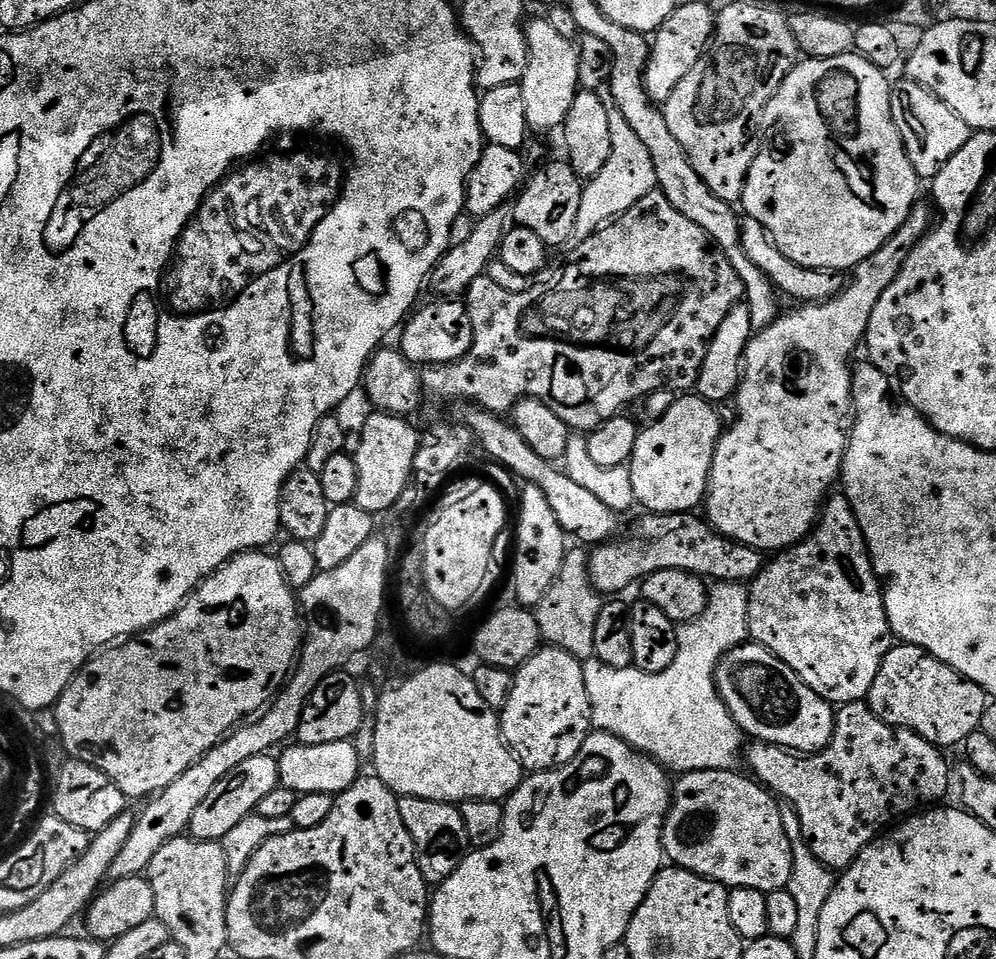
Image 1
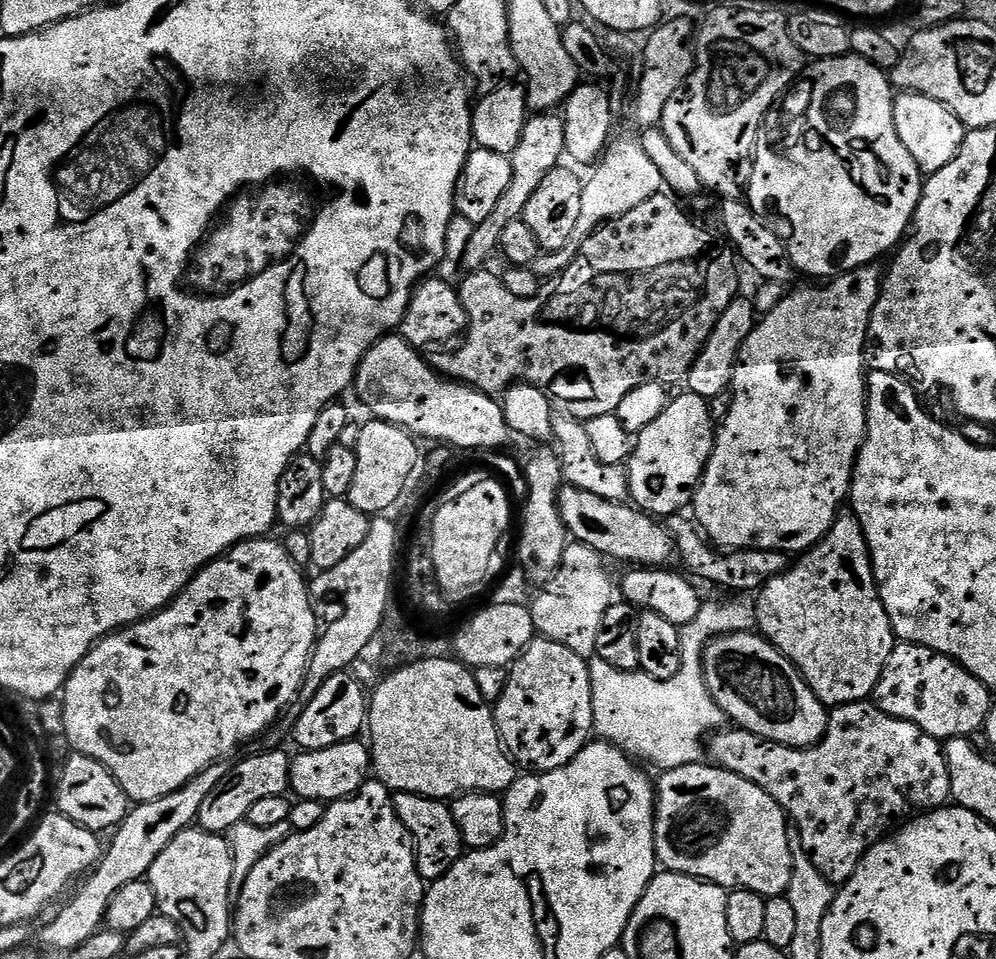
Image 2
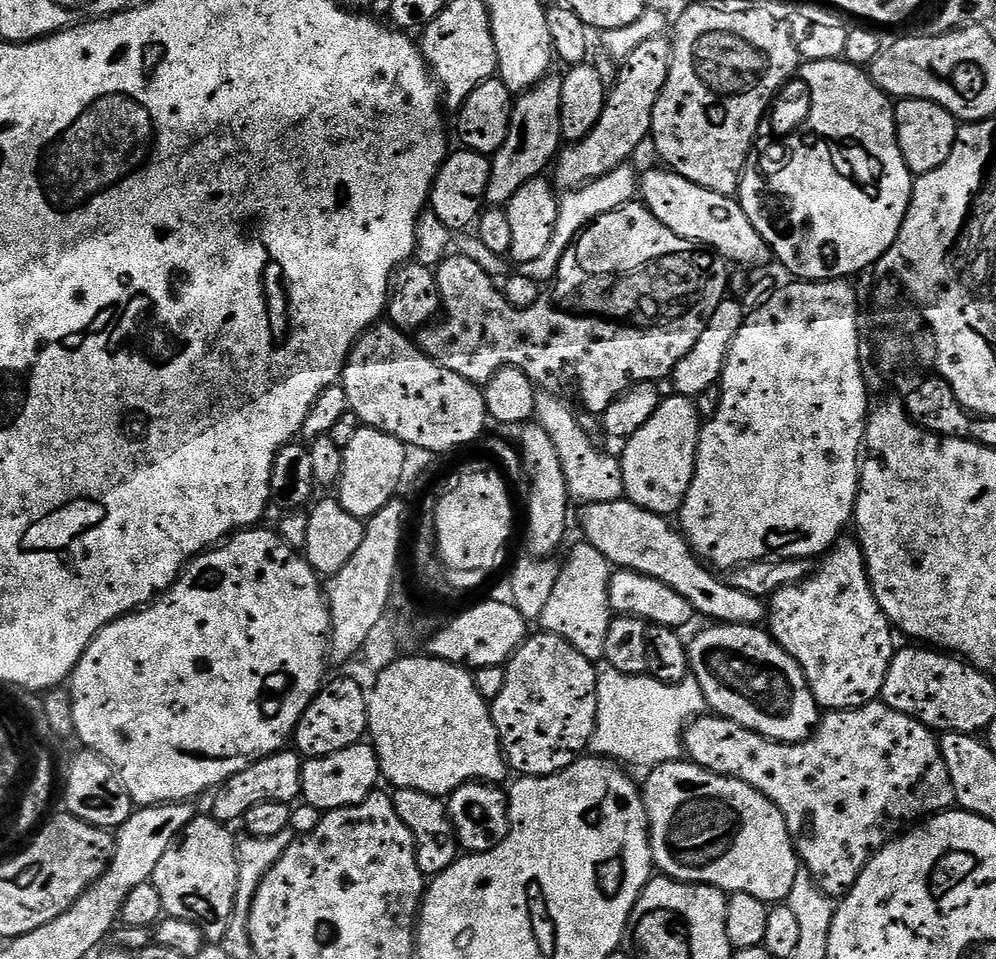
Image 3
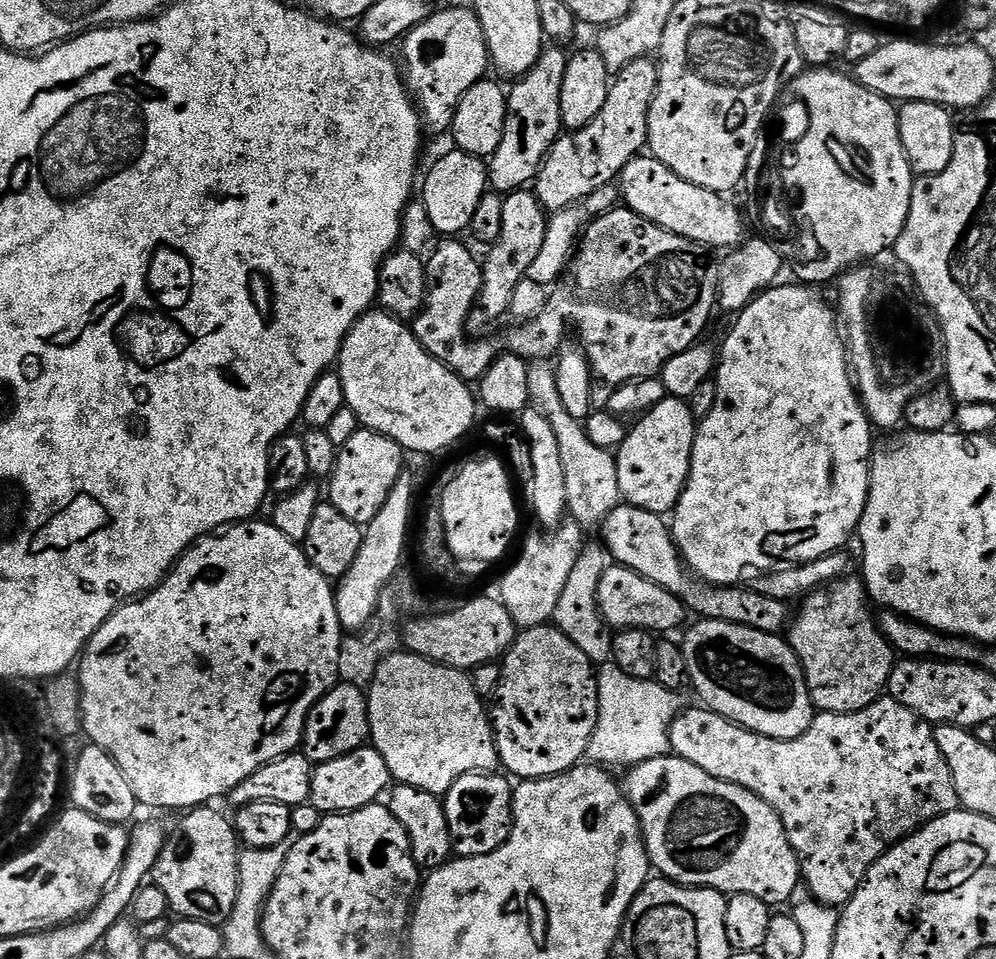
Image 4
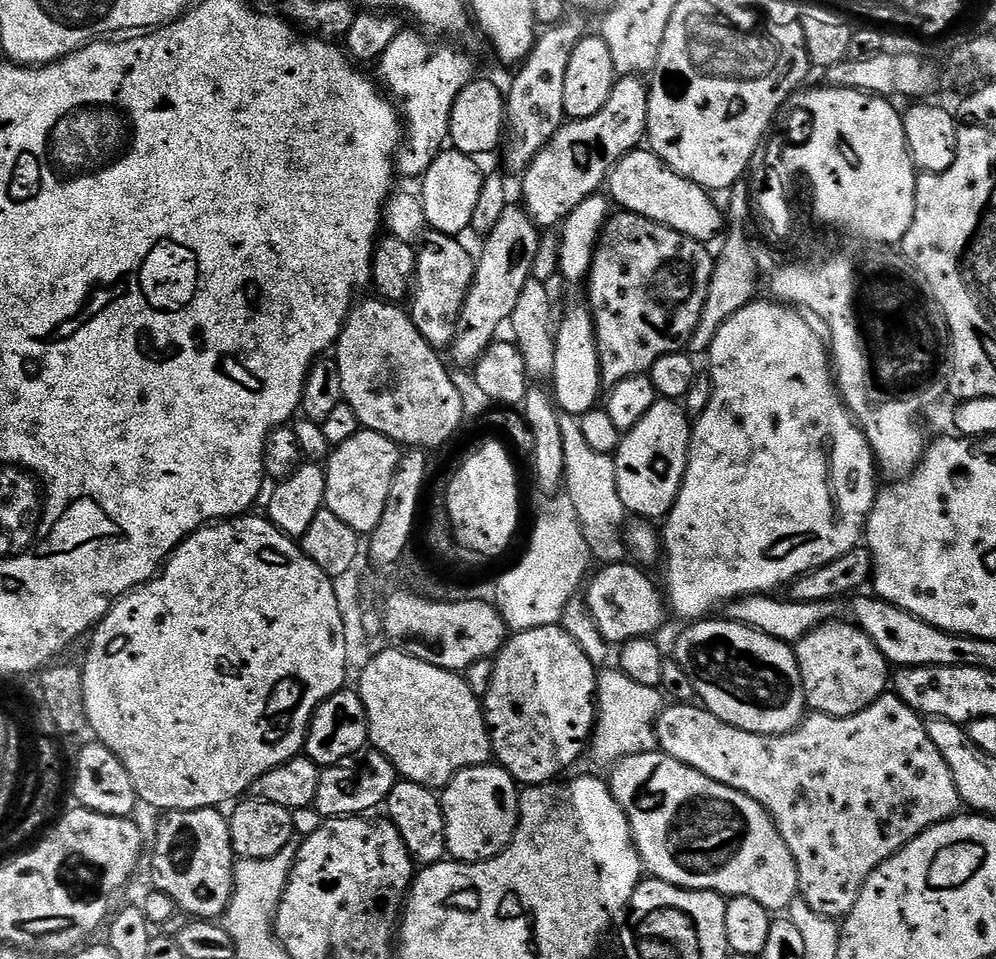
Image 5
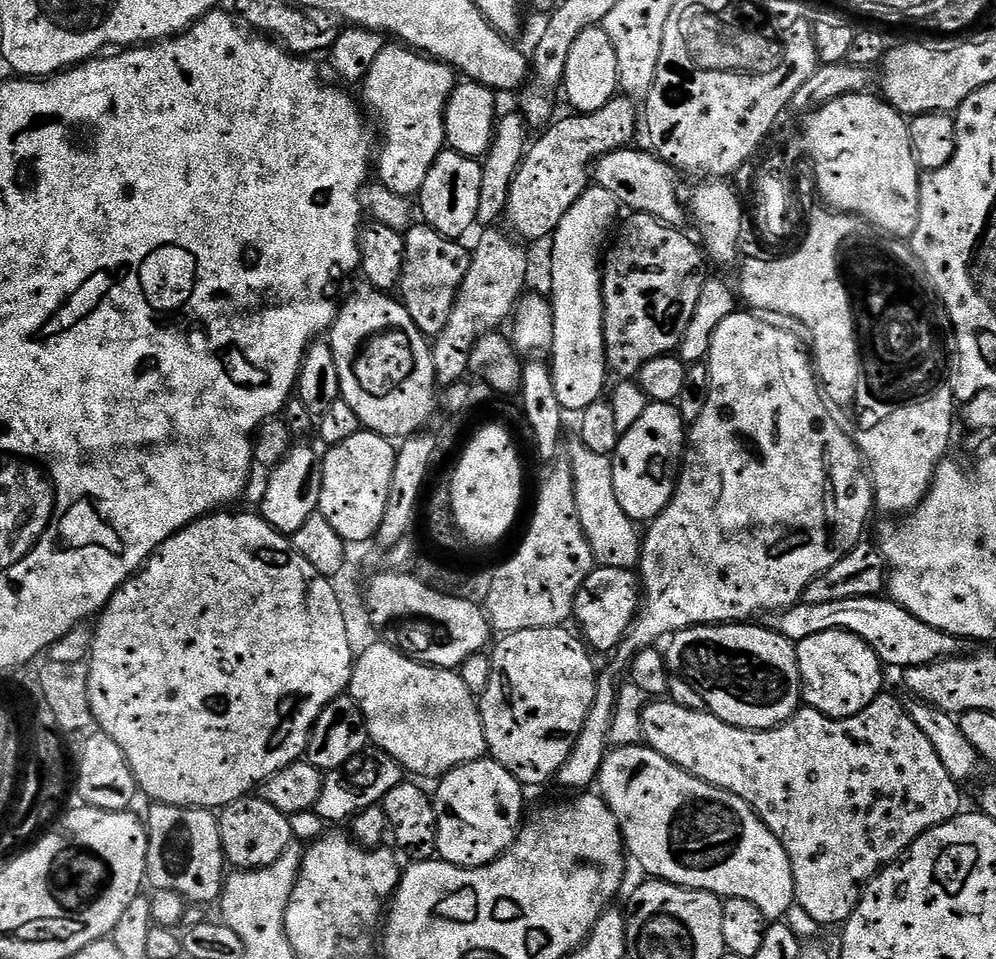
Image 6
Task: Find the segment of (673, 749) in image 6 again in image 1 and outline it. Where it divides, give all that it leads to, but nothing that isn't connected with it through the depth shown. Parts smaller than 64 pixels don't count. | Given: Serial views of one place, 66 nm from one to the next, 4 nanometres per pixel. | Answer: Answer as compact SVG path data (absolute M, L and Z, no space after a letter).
M867 702L839 705L832 741L821 752L797 754L777 744L763 742L749 743L746 748L747 771L783 803L792 804L794 810L798 810L802 834L806 834L810 850L820 862L833 870L850 867L866 845L889 826L903 821L917 810L931 809L943 801L940 799L948 792L948 764L944 756L945 753L935 744L926 742L926 738L882 722Z

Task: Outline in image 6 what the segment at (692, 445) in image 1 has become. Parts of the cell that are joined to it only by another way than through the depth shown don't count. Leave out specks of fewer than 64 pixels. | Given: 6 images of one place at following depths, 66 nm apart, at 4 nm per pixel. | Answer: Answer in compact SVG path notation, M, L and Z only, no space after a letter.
M649 403L638 422L619 437L616 450L611 454L614 470L614 490L618 494L618 502L622 502L622 510L631 520L651 522L672 501L676 493L678 473L682 467L682 457L686 451L686 425L680 416L679 407L675 403Z

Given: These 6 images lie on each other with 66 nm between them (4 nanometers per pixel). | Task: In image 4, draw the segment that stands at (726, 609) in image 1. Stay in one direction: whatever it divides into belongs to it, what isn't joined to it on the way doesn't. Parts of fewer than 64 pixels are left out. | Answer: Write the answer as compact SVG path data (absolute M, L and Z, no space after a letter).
M611 662L599 669L596 685L600 709L587 754L587 759L593 765L616 770L619 764L631 766L650 762L650 758L669 755L668 727L682 711L681 697L677 693L663 688L655 679L635 680L624 676L622 670Z

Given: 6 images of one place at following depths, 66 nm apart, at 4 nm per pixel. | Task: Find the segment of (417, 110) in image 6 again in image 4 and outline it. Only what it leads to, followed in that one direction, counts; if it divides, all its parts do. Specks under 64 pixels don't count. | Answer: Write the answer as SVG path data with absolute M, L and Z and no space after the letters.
M468 6L433 11L421 24L414 26L414 30L405 34L402 47L402 75L420 113L423 127L429 133L447 133L454 122L458 102L462 102L462 94L466 94L470 86L485 79L490 72L482 22Z

